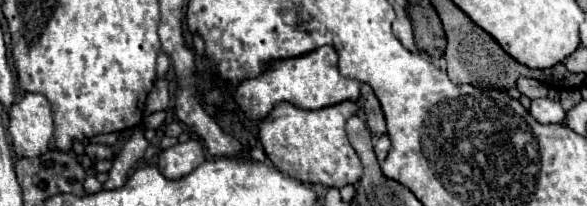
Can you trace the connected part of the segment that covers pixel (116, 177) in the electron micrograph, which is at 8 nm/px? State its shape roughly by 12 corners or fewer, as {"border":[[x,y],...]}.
{"border":[[141,130],[125,142],[113,162],[105,190],[125,184],[129,170],[143,158]]}

